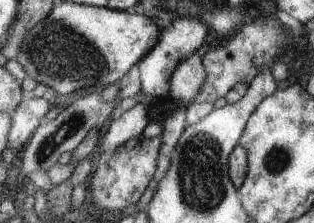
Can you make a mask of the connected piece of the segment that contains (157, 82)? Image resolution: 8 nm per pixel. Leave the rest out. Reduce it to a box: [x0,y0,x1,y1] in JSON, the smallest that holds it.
[138,19,208,100]

